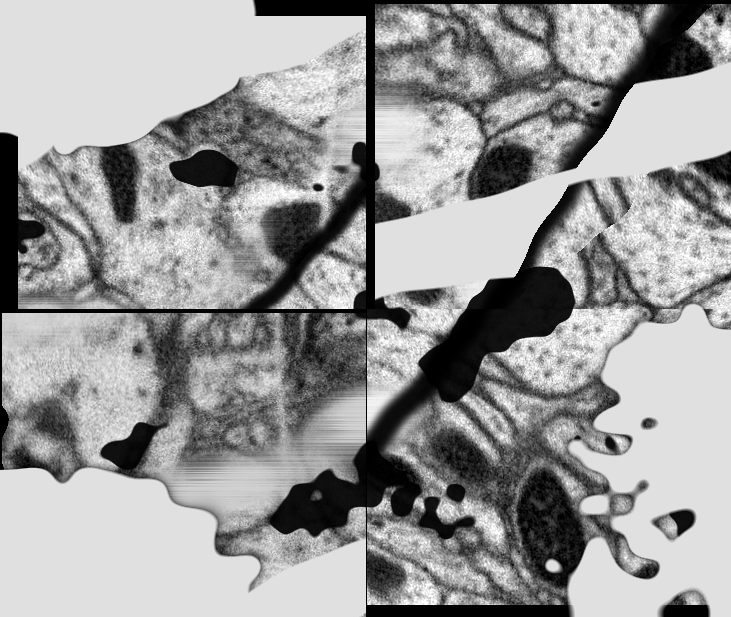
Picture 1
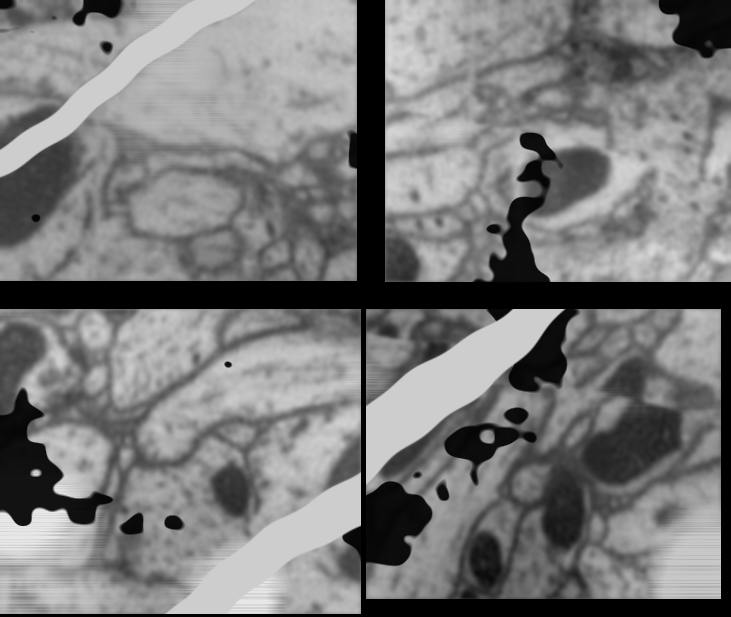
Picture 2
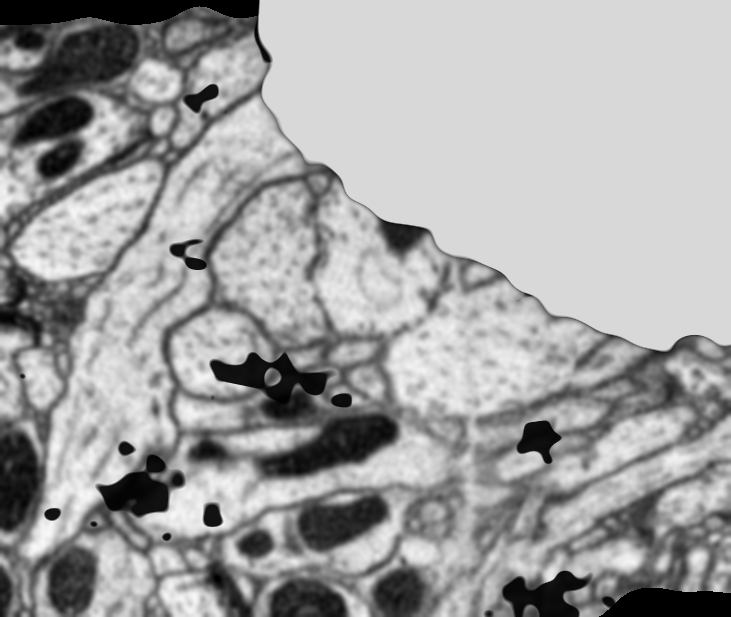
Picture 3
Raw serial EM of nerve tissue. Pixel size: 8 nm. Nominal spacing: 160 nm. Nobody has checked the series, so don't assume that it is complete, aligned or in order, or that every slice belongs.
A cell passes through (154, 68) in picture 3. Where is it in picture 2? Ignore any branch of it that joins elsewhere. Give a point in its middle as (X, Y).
(95, 332)

